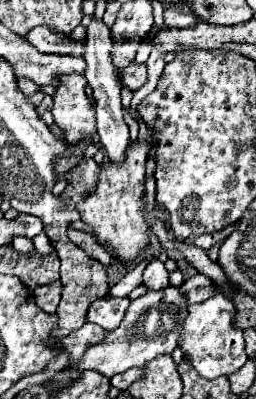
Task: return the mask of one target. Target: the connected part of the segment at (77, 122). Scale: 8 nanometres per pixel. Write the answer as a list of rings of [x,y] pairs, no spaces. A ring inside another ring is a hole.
[[[69,74],[61,78],[61,84],[53,96],[55,104],[51,112],[69,144],[77,144],[81,140],[89,142],[97,134],[93,104],[85,94],[85,86],[85,76]]]

